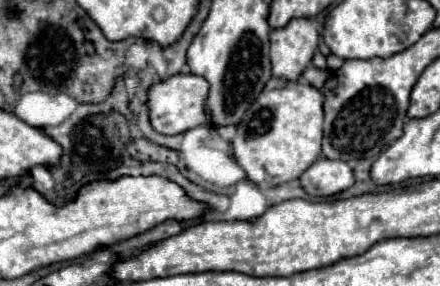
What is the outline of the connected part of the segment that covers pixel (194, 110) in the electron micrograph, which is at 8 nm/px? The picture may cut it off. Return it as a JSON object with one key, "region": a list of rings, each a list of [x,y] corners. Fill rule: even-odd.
{"region":[[[175,74],[167,80],[153,84],[147,92],[147,108],[149,108],[149,122],[161,134],[181,134],[195,126],[201,126],[209,120],[207,112],[203,110],[205,98],[209,92],[209,84],[205,78],[195,74]]]}

